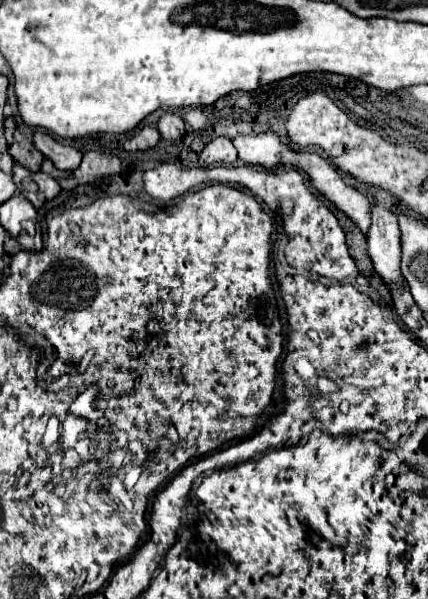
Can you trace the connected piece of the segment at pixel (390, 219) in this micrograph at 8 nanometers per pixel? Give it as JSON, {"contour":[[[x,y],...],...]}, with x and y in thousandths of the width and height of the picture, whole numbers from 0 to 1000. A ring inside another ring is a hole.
{"contour":[[[871,341],[871,374],[857,394],[862,427],[871,434],[876,454],[914,481],[942,481],[946,464],[937,457],[937,401],[928,361],[904,347]]]}

